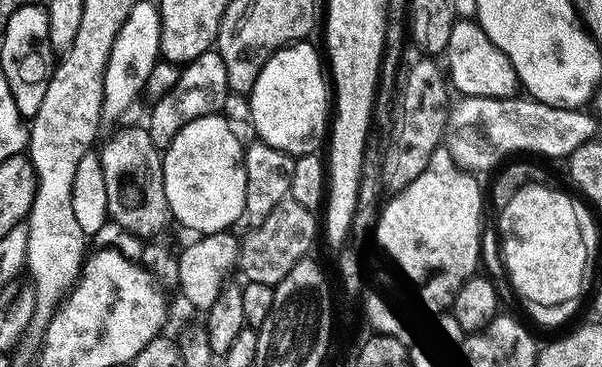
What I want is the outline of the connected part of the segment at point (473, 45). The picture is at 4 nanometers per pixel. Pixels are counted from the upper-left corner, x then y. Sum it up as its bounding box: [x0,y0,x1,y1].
[446,19,521,97]

